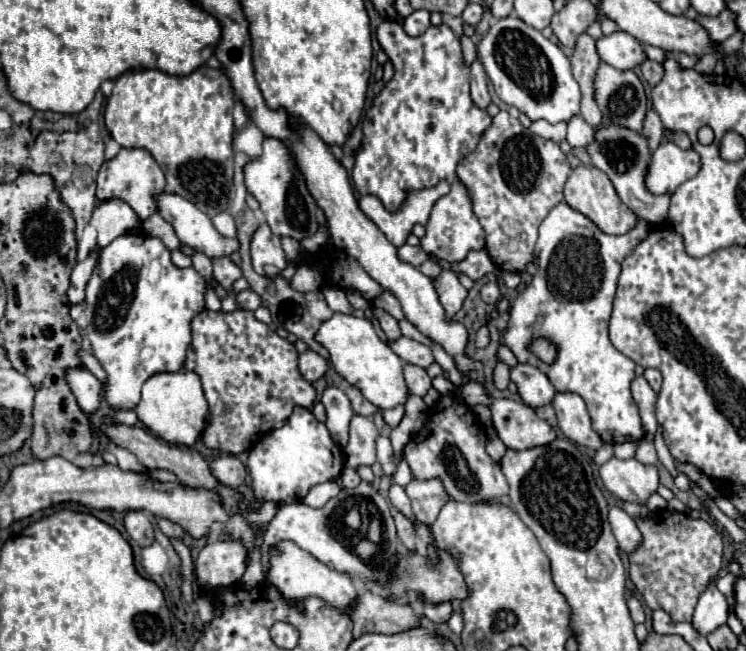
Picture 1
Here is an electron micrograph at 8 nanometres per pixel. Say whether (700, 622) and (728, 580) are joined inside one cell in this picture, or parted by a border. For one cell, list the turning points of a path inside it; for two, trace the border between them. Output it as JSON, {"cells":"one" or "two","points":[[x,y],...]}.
{"cells":"two","points":[[716,582],[718,590],[726,597],[729,613]]}

